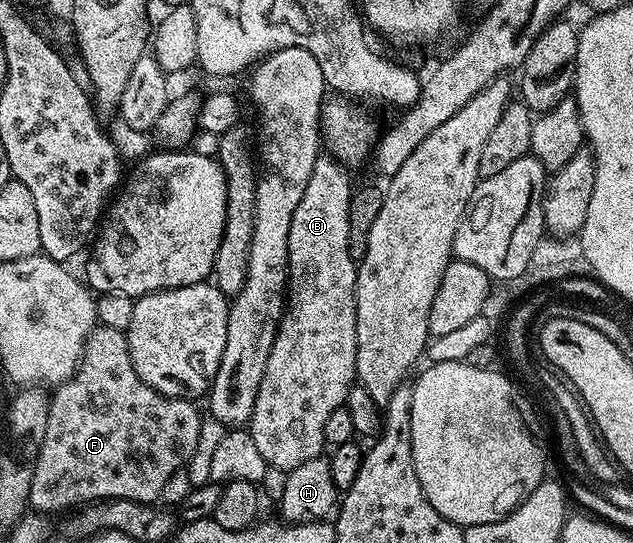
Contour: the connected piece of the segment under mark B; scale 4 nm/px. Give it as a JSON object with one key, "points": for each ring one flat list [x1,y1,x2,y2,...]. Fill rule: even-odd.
{"points":[[321,154,314,162,314,171,310,174,310,182,306,182,306,191,302,194,302,202,298,202,294,210,294,218,290,218,290,238,288,239,288,290,284,305,284,317,280,319,280,325,274,338,274,346,270,350,270,358,266,358,266,374,262,374,262,386,258,388,258,398,254,402,252,418,246,428,251,432,254,443,266,458,269,469,281,468,281,473,287,474,293,468,302,466,302,462,310,462,310,458,321,455,325,451,324,431,326,422,334,410,345,407,348,392,357,383,356,378,356,270,357,261,348,253,348,235,350,234,350,202,354,191,354,183,350,177,349,169,341,164,331,154]]}

